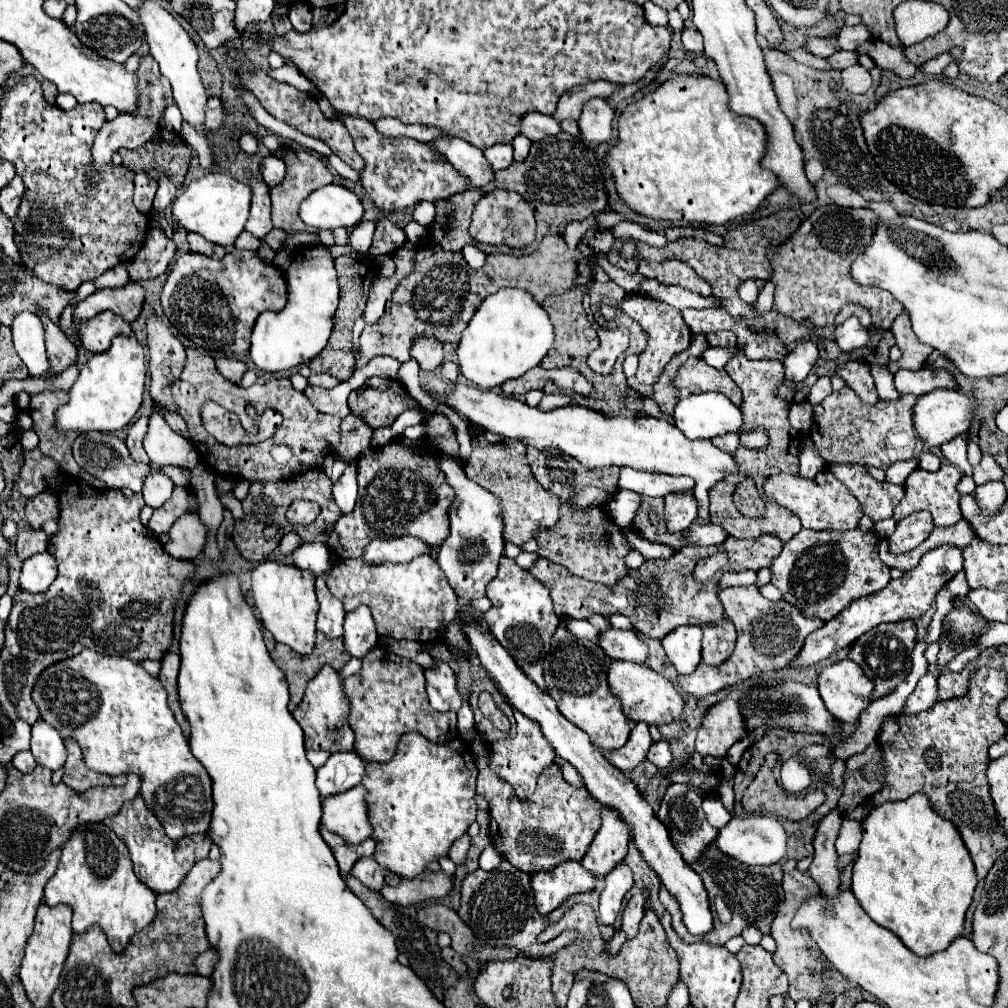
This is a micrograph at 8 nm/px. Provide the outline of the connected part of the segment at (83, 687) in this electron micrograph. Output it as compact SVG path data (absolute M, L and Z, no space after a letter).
M85 648L77 656L51 664L41 672L33 686L33 702L41 718L51 724L61 738L77 740L89 768L109 776L137 774L141 778L139 796L159 818L171 840L207 832L213 804L195 804L193 796L187 798L191 790L187 790L183 798L177 798L175 788L165 786L181 776L195 776L201 784L201 798L213 802L211 778L191 754L189 742L167 706L165 688L157 678L149 676L139 662Z

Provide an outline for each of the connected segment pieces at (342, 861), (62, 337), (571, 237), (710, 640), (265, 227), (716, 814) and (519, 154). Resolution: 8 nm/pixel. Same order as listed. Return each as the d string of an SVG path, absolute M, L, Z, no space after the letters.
M321 828L321 836L323 836L323 840L327 842L327 846L331 848L333 856L337 858L339 868L341 868L341 874L347 876L347 874L351 872L353 864L359 860L359 852L357 852L359 846L345 842L343 838L335 836L333 832L329 832L329 830L325 830L325 828Z
M39 314L45 326L45 344L47 344L47 358L53 372L63 372L71 364L77 364L77 346L71 344L65 332L59 330L55 322L51 322L45 314Z
M589 216L589 218L583 220L583 222L573 222L573 224L569 224L569 226L565 228L565 234L563 234L567 246L569 246L569 248L575 248L577 242L583 238L585 230L587 230L589 226L593 226L593 224L597 224L593 216Z
M721 620L717 626L705 626L703 630L703 662L721 666L735 648L735 626L731 620Z
M249 180L253 190L251 196L251 214L245 224L245 230L251 232L255 238L265 238L271 232L271 200L269 200L269 186L263 180Z
M707 796L703 800L703 812L705 812L705 818L707 822L713 826L713 828L723 828L729 820L731 820L731 814L725 810L725 806L721 804L719 798L715 796Z
M519 134L519 136L515 136L515 138L513 138L511 146L515 148L515 160L517 160L517 162L523 162L523 160L527 158L527 154L529 154L529 148L531 148L531 140Z

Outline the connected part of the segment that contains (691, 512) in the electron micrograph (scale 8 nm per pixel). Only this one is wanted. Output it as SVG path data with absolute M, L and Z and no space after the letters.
M689 492L665 496L665 524L669 534L685 530L697 518L697 500Z

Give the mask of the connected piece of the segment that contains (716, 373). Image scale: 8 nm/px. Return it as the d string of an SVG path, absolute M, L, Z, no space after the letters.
M689 358L677 378L675 378L675 386L677 388L689 388L693 394L701 394L701 392L721 392L725 394L735 406L741 406L741 390L737 388L737 384L731 380L731 376L725 370L717 370L711 368L709 364L705 364L705 360L701 358Z

